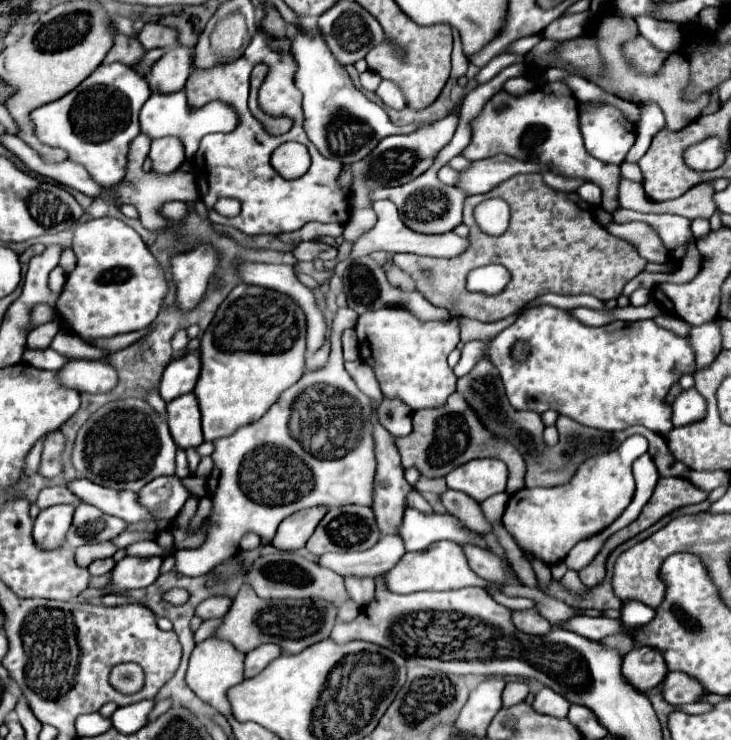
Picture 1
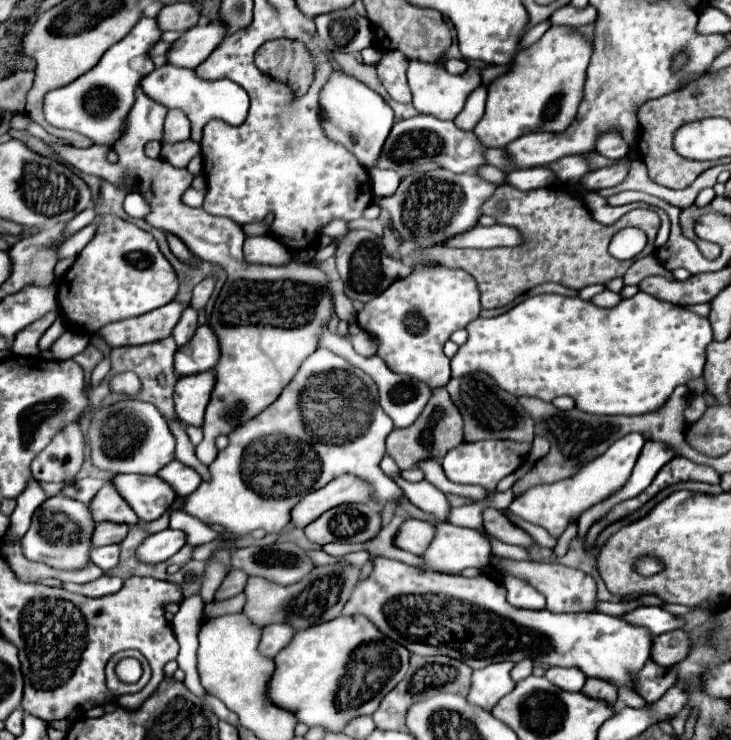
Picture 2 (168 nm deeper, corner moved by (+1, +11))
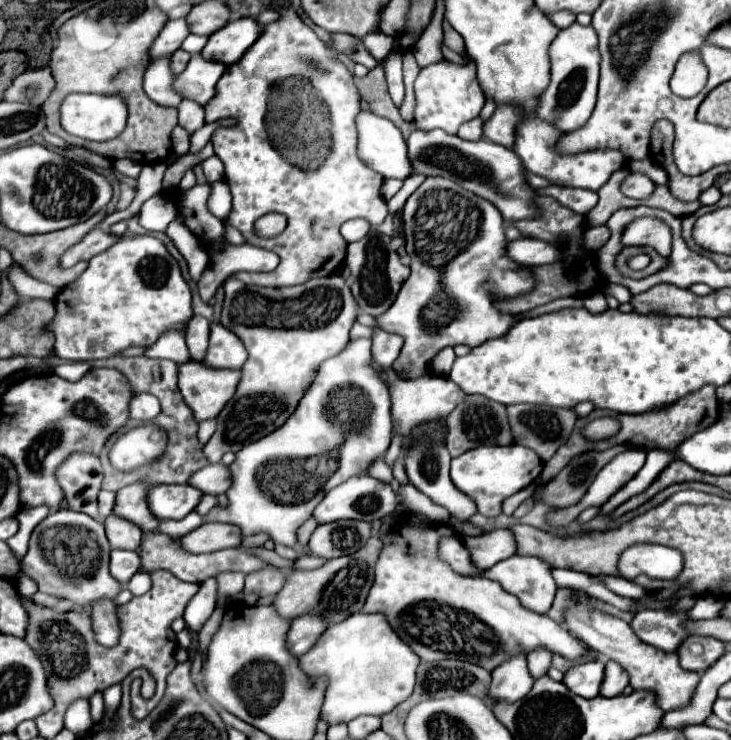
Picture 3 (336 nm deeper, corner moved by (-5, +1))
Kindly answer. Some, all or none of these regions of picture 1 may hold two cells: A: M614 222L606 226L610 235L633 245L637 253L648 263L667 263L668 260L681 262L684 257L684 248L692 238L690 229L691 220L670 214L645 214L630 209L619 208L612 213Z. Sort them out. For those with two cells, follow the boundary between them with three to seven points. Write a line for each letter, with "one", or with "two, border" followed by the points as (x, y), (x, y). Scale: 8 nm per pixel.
A: two, border (613, 222), (622, 223), (630, 220), (646, 222), (663, 243), (670, 259)

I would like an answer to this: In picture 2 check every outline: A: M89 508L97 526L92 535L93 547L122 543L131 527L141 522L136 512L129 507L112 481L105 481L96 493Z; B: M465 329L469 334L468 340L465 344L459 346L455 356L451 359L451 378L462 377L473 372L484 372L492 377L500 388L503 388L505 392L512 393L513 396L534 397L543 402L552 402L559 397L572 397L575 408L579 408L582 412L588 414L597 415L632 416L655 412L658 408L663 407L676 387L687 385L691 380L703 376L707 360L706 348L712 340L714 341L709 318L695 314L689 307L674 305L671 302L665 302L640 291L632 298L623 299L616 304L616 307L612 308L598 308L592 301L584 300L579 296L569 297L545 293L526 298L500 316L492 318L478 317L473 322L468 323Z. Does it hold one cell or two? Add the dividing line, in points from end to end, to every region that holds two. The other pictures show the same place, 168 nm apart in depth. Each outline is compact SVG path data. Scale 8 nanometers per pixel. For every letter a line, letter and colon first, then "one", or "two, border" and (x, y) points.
A: two, border (97, 523), (105, 520), (116, 521), (118, 523), (126, 523), (130, 527)
B: one

